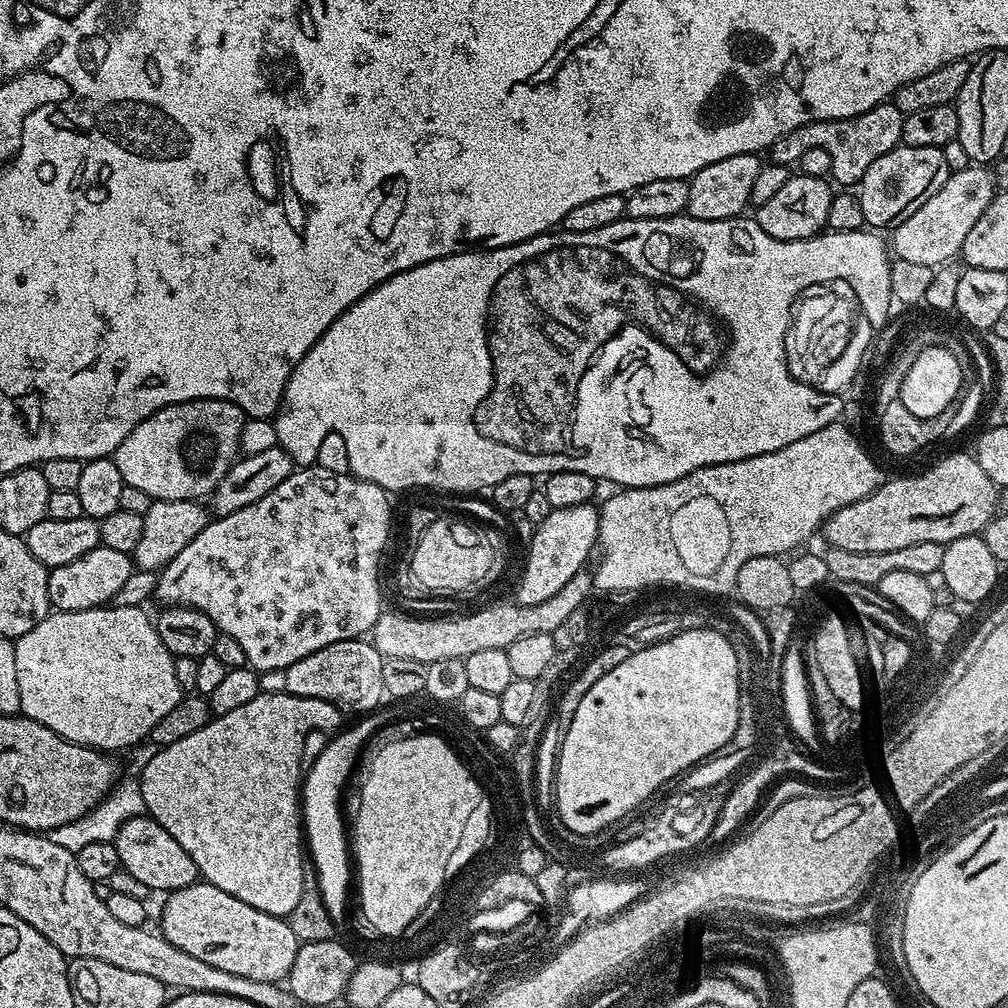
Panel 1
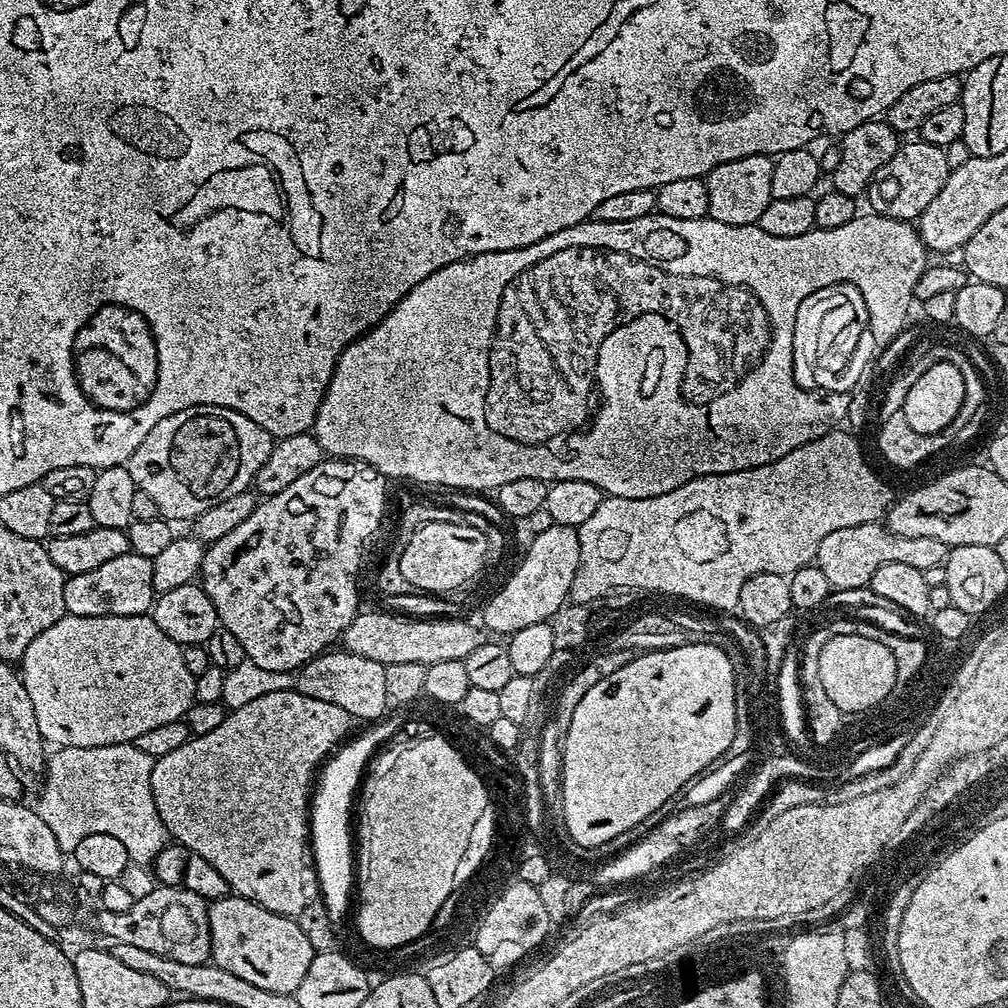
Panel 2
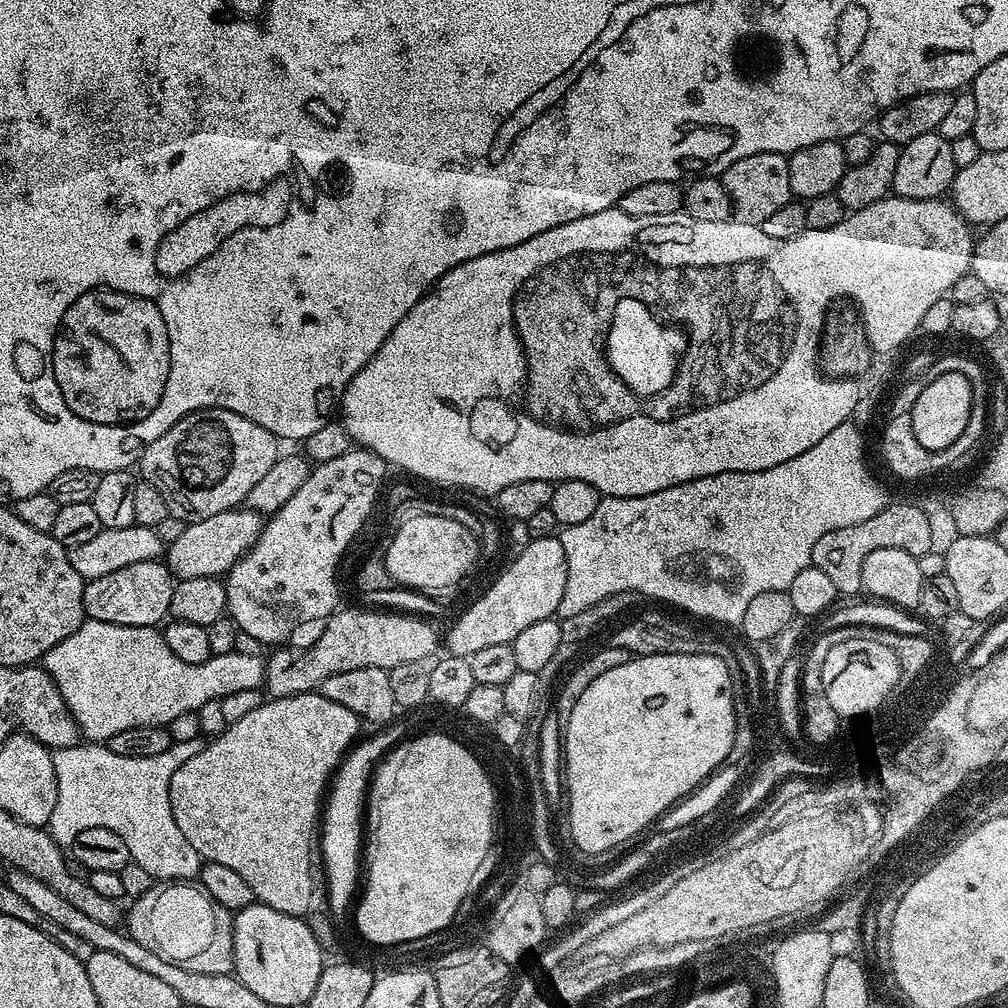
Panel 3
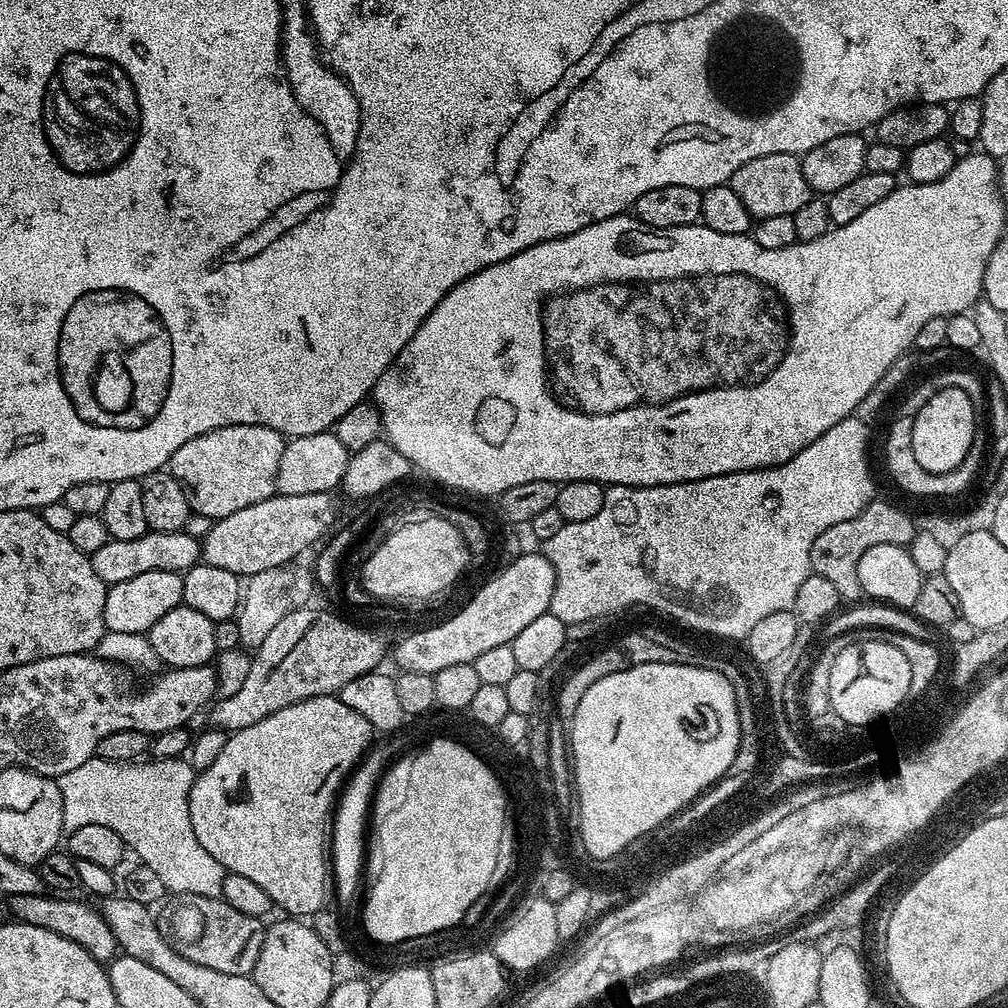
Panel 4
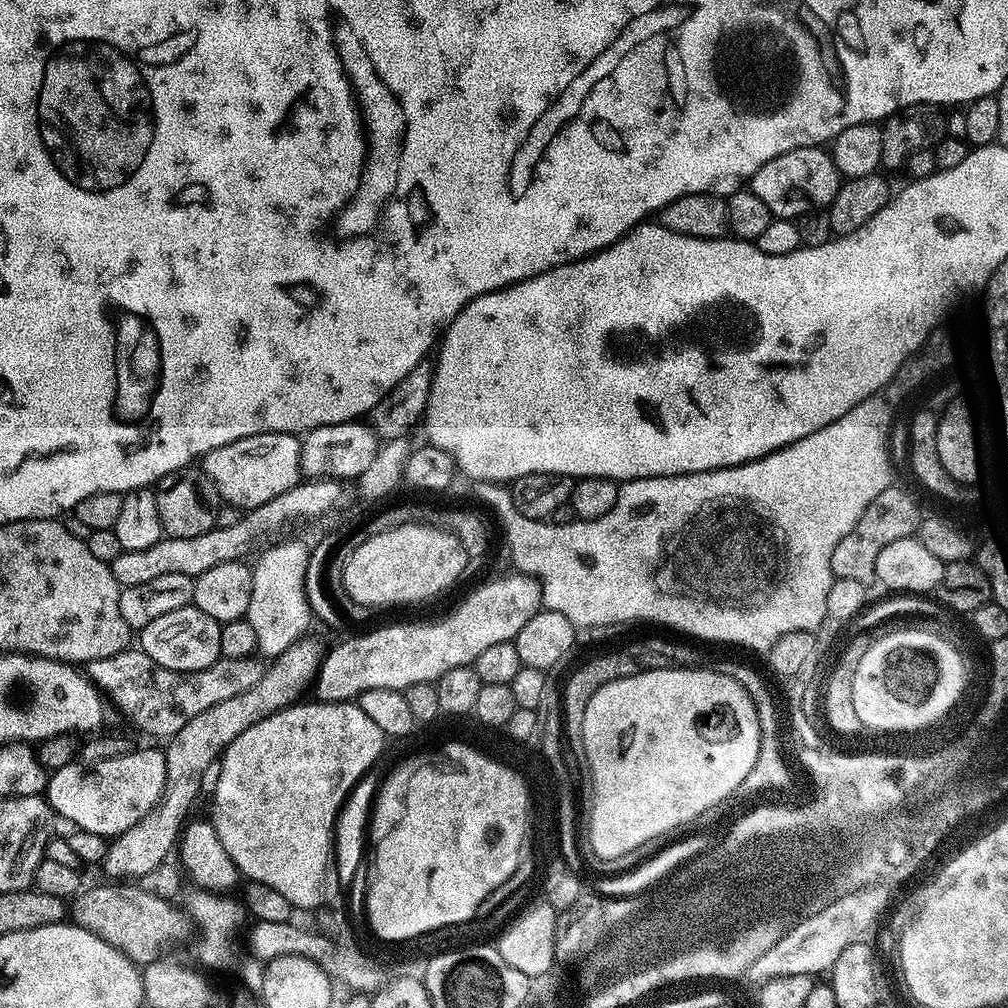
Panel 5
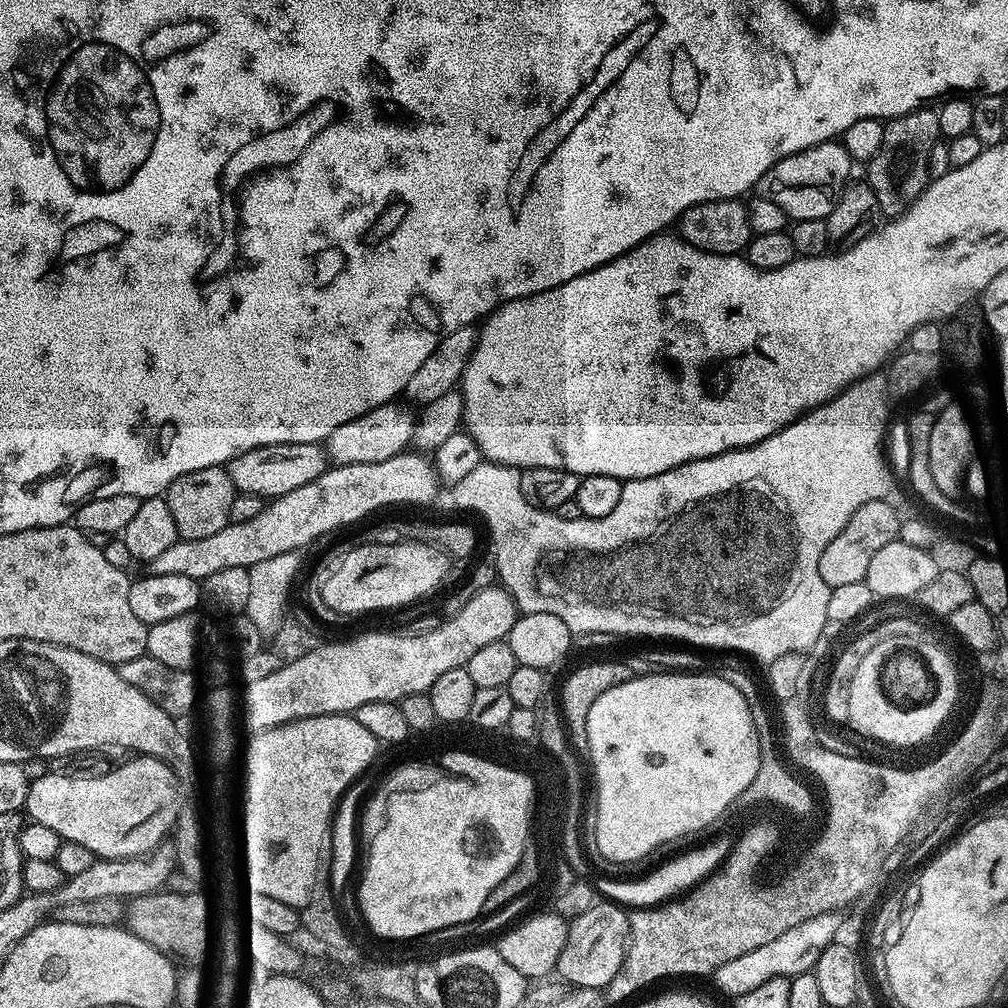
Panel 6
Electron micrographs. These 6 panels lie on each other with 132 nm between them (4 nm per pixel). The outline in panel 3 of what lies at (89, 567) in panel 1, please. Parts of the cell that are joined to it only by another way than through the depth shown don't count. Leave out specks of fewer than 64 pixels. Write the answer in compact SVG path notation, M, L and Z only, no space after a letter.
M160 560L134 562L123 570L114 570L106 578L94 578L84 585L84 614L89 620L110 622L122 626L150 628L159 625L163 616L169 615L170 594L174 577L167 563Z

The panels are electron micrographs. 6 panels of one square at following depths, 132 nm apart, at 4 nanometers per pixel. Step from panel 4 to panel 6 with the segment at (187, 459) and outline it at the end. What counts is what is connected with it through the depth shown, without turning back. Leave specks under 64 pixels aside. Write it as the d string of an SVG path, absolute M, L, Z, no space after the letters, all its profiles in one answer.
M271 444L235 456L227 469L237 493L275 498L290 494L290 490L298 490L298 486L306 486L306 482L314 482L314 478L322 475L329 464L325 449L320 444Z

